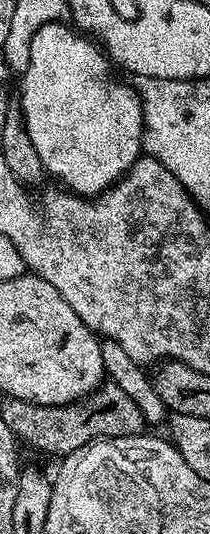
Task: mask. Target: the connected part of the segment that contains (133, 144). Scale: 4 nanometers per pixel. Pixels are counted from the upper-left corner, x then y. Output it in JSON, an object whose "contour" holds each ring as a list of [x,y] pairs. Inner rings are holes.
{"contour":[[[66,21],[47,23],[33,36],[29,51],[28,67],[21,73],[23,83],[19,86],[17,105],[23,112],[23,123],[29,134],[29,140],[33,144],[33,148],[37,150],[37,156],[41,160],[44,171],[50,177],[52,174],[53,177],[60,178],[64,182],[60,183],[70,193],[80,196],[98,196],[102,194],[104,190],[107,190],[112,184],[119,181],[126,174],[127,169],[141,156],[141,151],[143,150],[143,102],[140,100],[139,95],[136,94],[134,85],[127,83],[126,86],[118,76],[120,77],[113,69],[113,63],[107,57],[102,45]]]}

